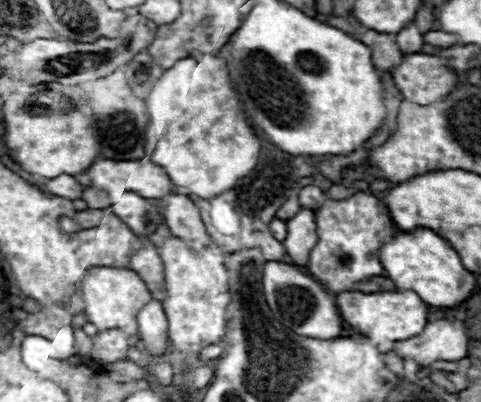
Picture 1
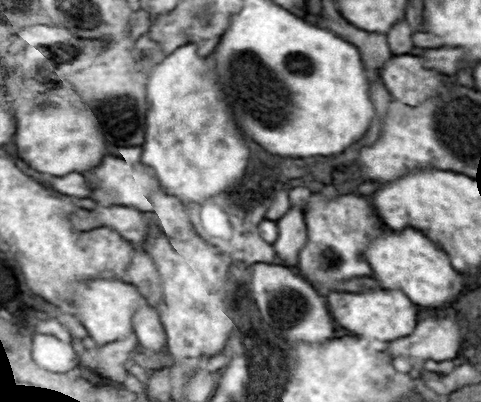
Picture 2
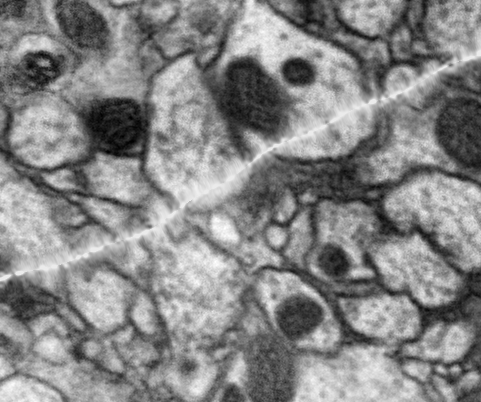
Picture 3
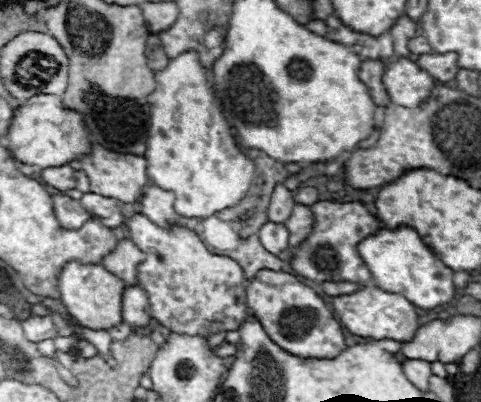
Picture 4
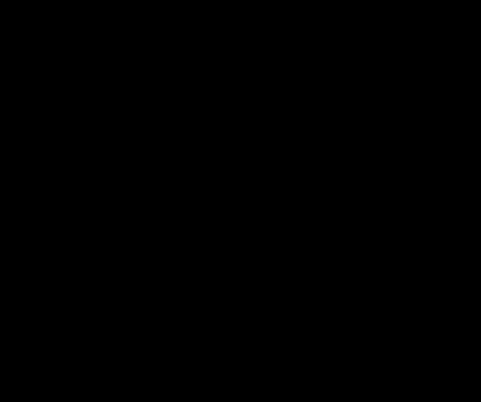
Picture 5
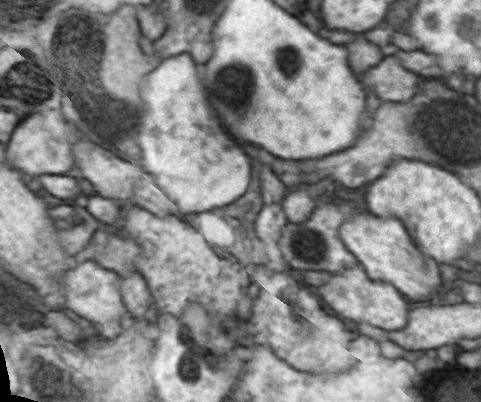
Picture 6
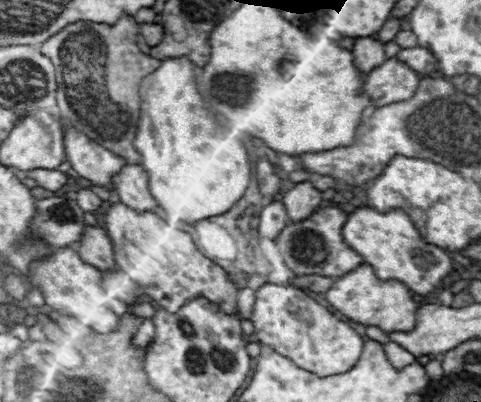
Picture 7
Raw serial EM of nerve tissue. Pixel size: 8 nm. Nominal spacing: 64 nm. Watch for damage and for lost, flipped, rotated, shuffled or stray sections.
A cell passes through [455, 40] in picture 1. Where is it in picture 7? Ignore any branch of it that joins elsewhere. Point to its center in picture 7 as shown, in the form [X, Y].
[406, 39]

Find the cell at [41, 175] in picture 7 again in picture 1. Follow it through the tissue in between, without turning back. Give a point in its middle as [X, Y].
[67, 187]

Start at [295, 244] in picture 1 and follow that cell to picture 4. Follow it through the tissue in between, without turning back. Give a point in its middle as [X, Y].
[300, 225]

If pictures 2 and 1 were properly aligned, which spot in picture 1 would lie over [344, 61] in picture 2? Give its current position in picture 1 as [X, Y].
[354, 59]

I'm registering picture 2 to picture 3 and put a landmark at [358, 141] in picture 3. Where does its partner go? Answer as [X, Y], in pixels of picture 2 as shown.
[349, 137]

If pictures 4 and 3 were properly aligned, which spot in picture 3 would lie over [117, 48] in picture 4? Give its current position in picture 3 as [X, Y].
[113, 49]

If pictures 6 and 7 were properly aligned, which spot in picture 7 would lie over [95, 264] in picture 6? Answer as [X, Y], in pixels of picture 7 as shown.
[82, 259]

